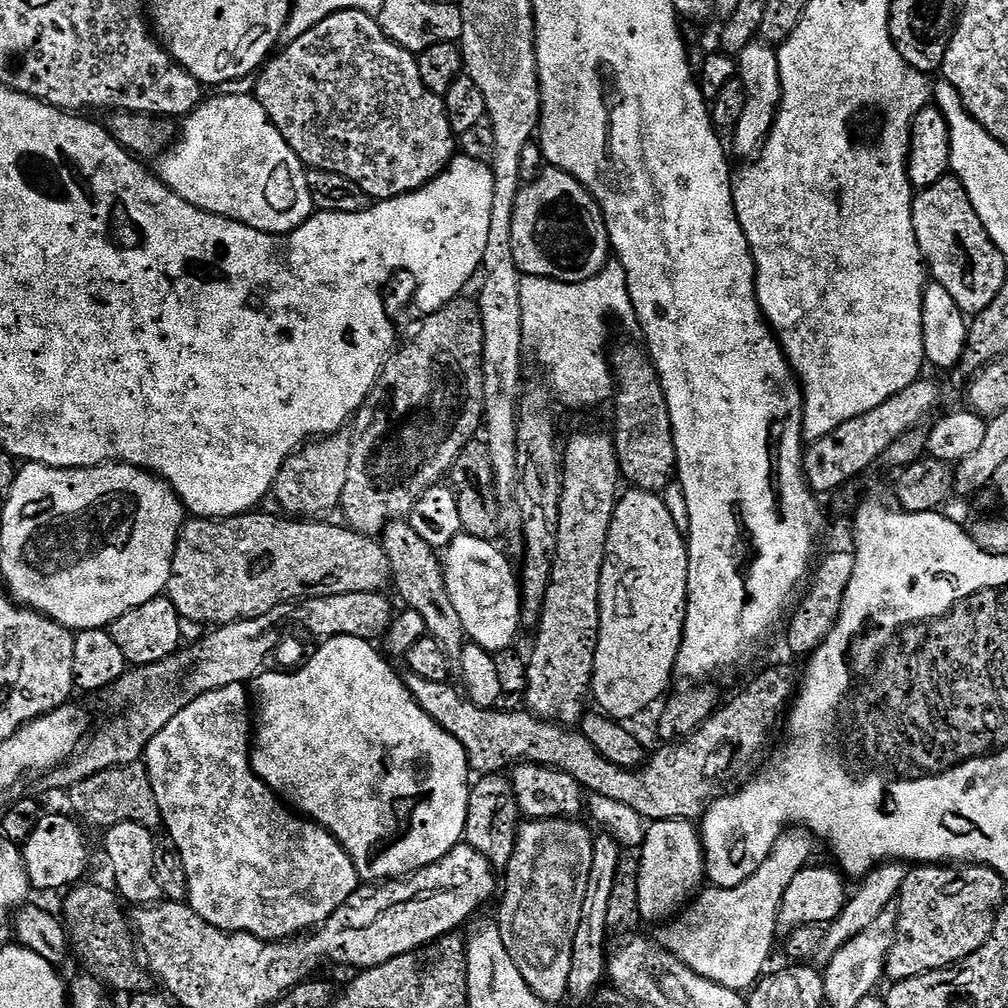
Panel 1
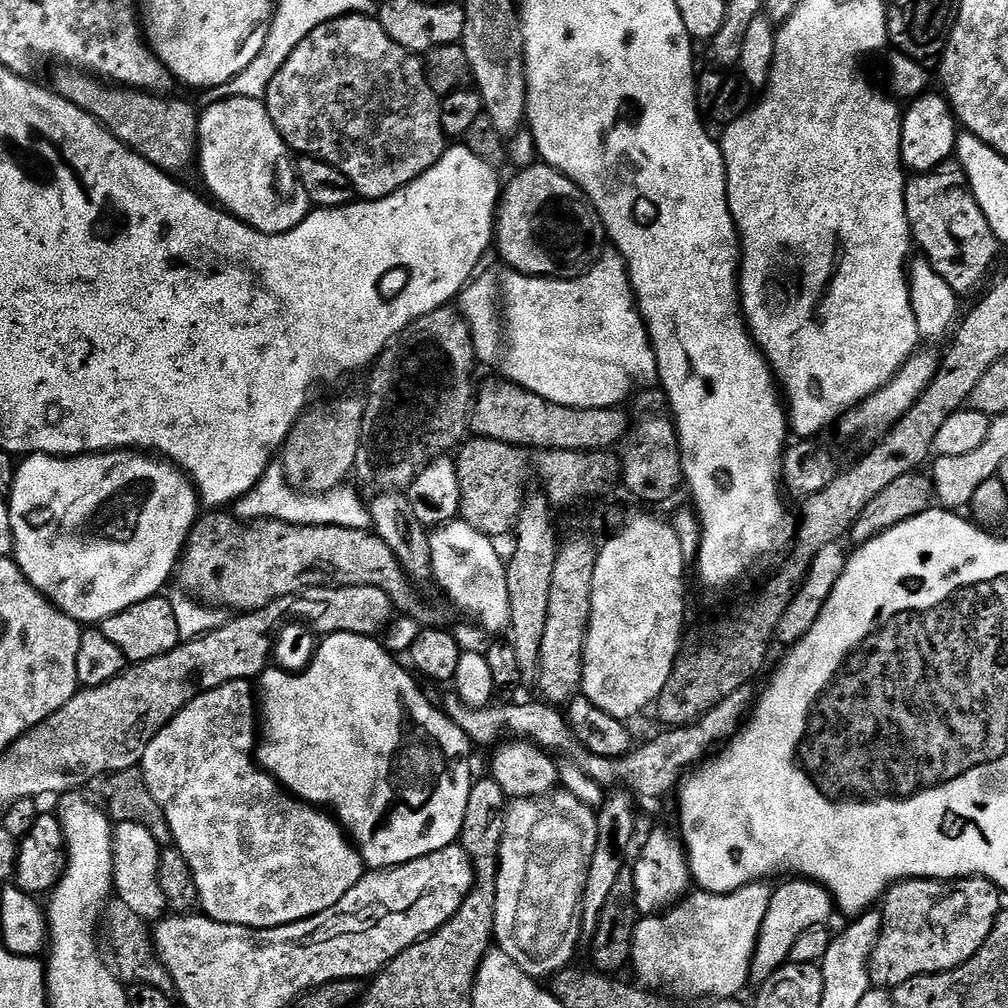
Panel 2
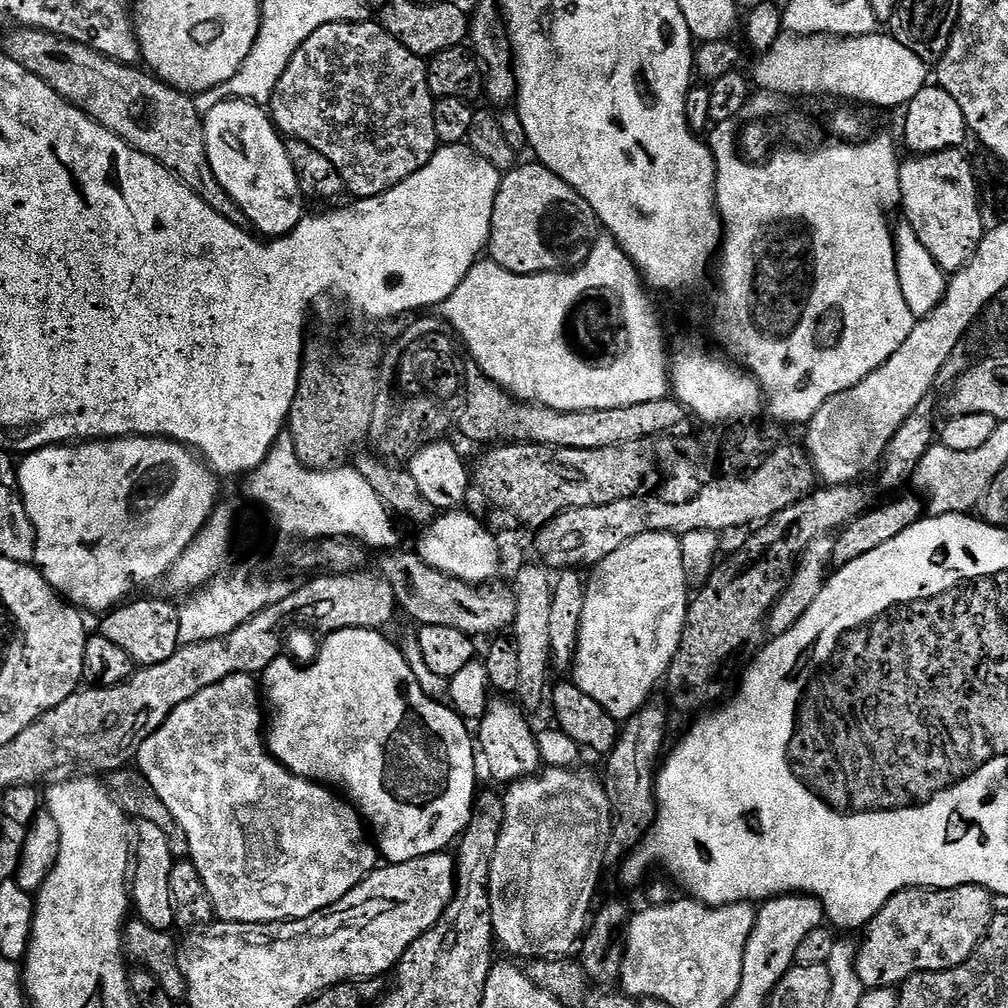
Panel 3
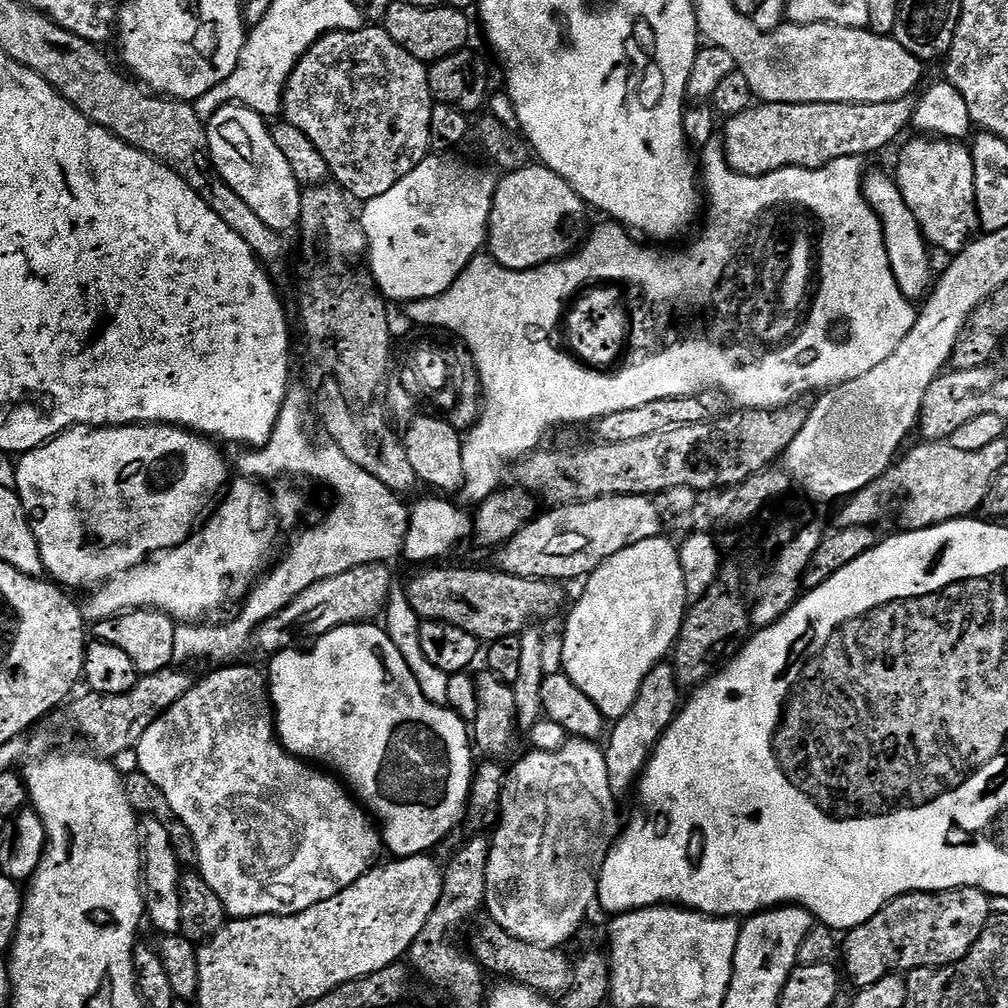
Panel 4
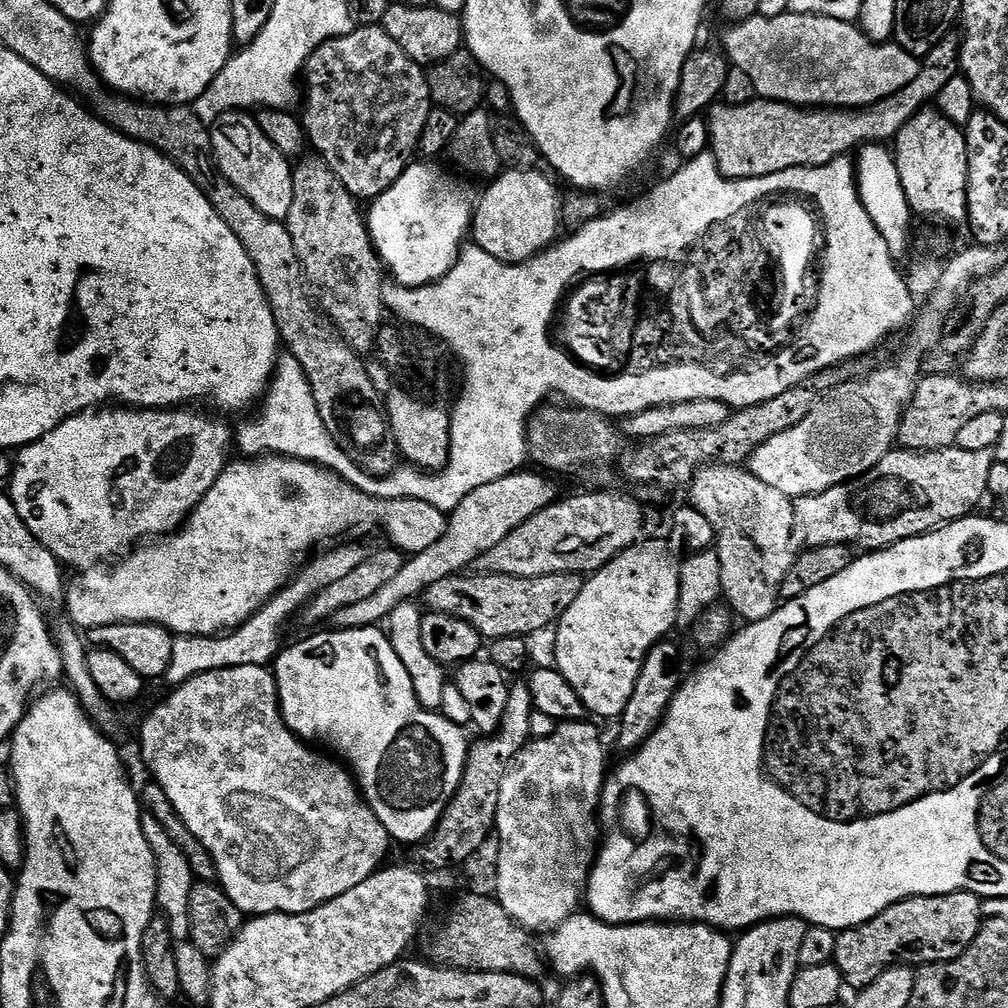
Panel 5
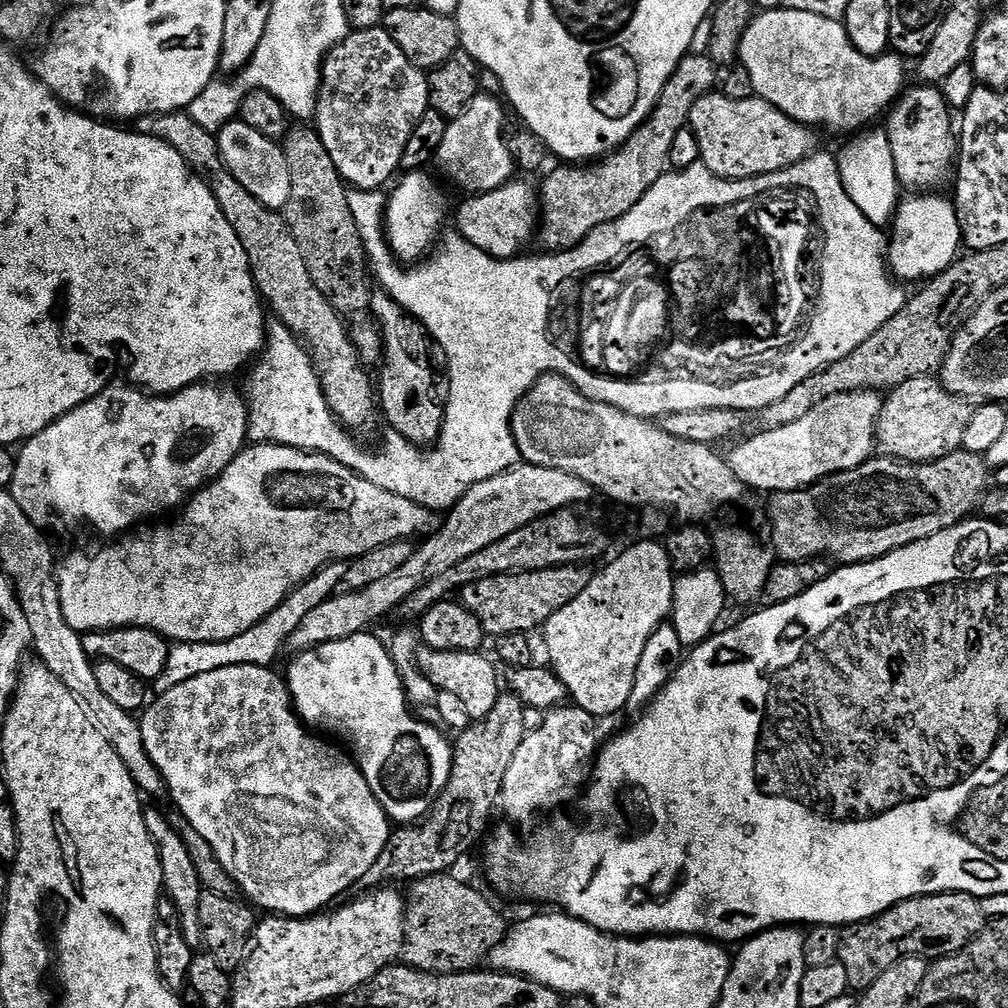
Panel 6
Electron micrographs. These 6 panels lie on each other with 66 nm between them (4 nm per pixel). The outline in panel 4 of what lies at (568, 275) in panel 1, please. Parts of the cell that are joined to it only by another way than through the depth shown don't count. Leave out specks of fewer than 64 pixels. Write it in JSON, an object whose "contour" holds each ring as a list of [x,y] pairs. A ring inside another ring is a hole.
{"contour":[[[539,162],[529,163],[527,168],[519,168],[499,177],[488,218],[487,251],[503,268],[515,272],[525,272],[528,268],[537,268],[554,260],[562,260],[577,251],[585,239],[584,211],[585,202],[576,193],[576,189],[571,188],[554,170],[544,167]]]}

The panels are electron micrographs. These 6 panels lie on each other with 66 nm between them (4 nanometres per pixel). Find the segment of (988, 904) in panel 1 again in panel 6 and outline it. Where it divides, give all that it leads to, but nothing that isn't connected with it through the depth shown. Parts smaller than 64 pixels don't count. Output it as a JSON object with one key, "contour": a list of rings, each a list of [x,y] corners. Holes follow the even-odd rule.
{"contour":[[[939,892],[933,896],[915,896],[895,904],[893,908],[887,908],[881,916],[876,916],[872,920],[847,925],[840,932],[838,963],[846,966],[849,989],[863,990],[878,982],[878,977],[886,974],[886,970],[890,970],[890,966],[894,966],[894,962],[898,962],[903,956],[953,956],[955,952],[962,951],[982,931],[985,923],[986,917],[980,900],[971,896],[969,892]]]}

